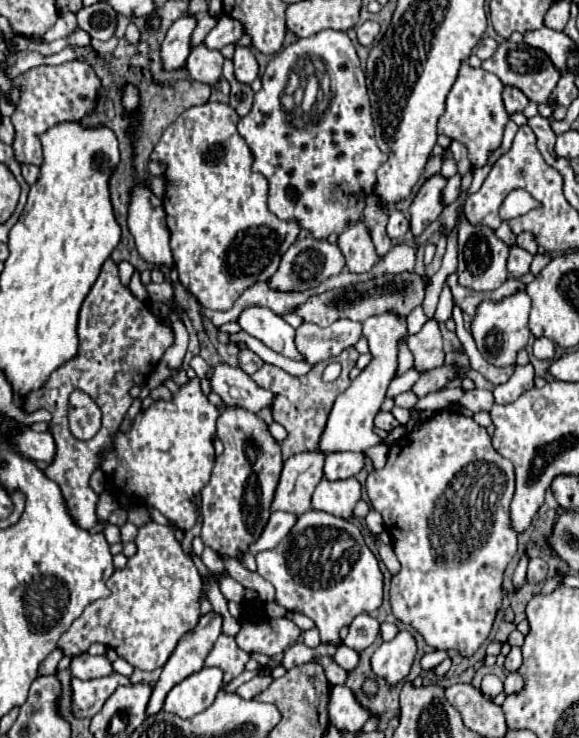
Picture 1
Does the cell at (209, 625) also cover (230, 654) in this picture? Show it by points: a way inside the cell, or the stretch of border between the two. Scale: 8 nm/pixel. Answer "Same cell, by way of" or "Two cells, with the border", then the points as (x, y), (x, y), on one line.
Two cells, with the border (205, 667), (205, 661), (208, 657), (208, 654), (212, 651), (212, 648), (214, 647), (216, 640), (218, 640), (218, 638), (223, 634)

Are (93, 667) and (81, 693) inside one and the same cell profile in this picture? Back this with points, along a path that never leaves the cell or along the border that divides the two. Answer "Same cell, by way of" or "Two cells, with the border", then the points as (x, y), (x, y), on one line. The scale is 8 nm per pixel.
Two cells, with the border (73, 677), (76, 677), (77, 679), (83, 681), (95, 680), (96, 678), (103, 678), (104, 676), (109, 676), (113, 671)

